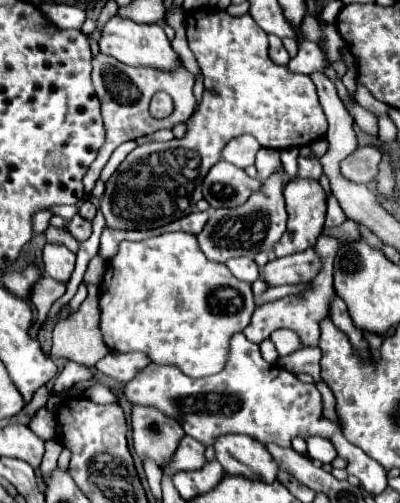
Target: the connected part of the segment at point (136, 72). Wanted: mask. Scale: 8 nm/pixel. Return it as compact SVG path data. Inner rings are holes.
M98 54L92 60L92 82L94 82L96 94L98 94L98 98L102 102L102 118L104 118L104 128L106 128L106 142L100 148L98 158L92 162L92 166L90 166L90 170L88 170L86 178L84 178L84 190L86 192L90 192L94 188L94 182L98 180L98 176L100 176L102 168L106 166L108 158L112 156L112 152L122 142L136 140L136 138L142 138L142 136L150 136L150 134L154 134L156 130L162 130L162 128L172 130L176 124L184 124L192 116L194 102L196 102L194 92L192 92L194 76L182 64L172 72L164 72L164 70L156 70L156 68L150 68L150 66L128 66L128 64L118 62L112 56ZM160 90L168 92L176 102L174 114L164 118L164 120L156 120L148 112L150 96L154 96Z

